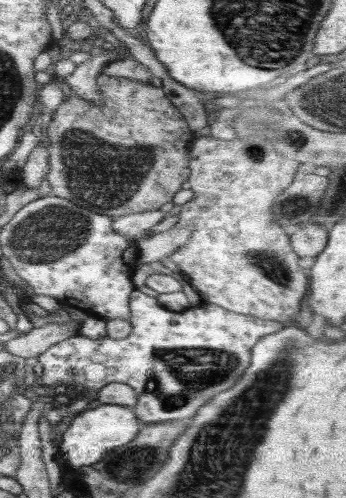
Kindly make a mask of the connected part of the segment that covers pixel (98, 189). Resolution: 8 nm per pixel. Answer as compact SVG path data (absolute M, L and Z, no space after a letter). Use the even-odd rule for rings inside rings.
M103 72L97 75L97 86L103 96L103 105L93 105L71 90L69 99L55 109L55 115L49 122L43 137L50 154L46 176L51 186L50 195L62 197L91 213L109 216L113 220L127 214L161 209L166 202L173 201L175 193L181 190L181 184L188 180L188 154L194 144L195 132L189 129L187 121L167 99L162 87L155 87L150 82L109 76ZM105 142L115 144L121 152L105 152Z

